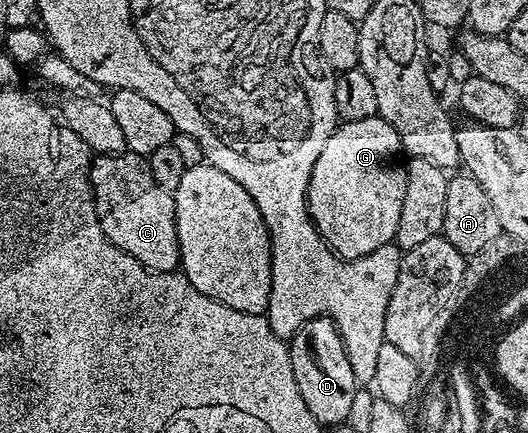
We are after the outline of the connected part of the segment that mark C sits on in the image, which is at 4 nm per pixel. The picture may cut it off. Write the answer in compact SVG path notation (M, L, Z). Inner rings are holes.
M130 152L114 157L96 156L89 165L91 195L95 198L95 218L101 223L101 231L117 249L133 255L149 271L174 273L180 268L177 227L175 226L175 198L169 191L157 187L151 168L144 158Z

